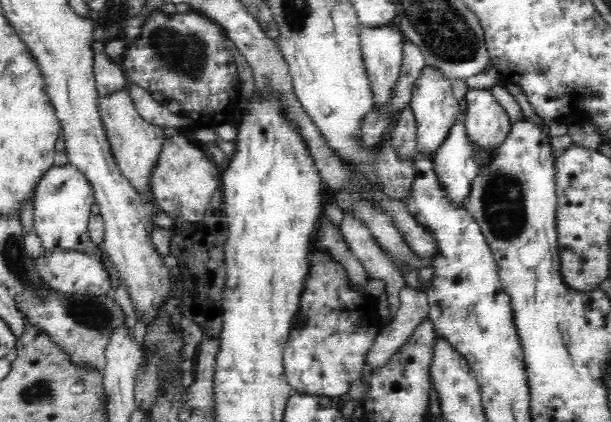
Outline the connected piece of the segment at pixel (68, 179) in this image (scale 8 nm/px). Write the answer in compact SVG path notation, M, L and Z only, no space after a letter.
M71 164L51 166L43 175L33 193L33 225L34 231L41 239L43 250L61 246L61 248L77 248L85 252L95 252L103 261L100 246L90 242L87 222L90 207L94 203L94 191L85 174Z

